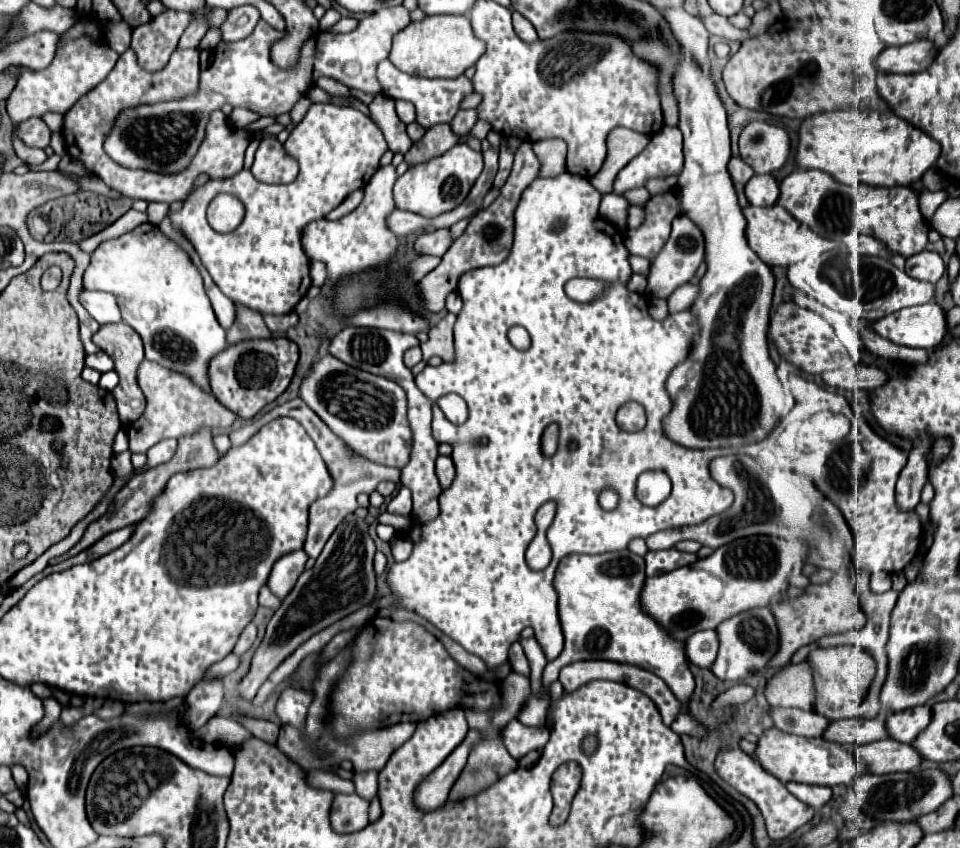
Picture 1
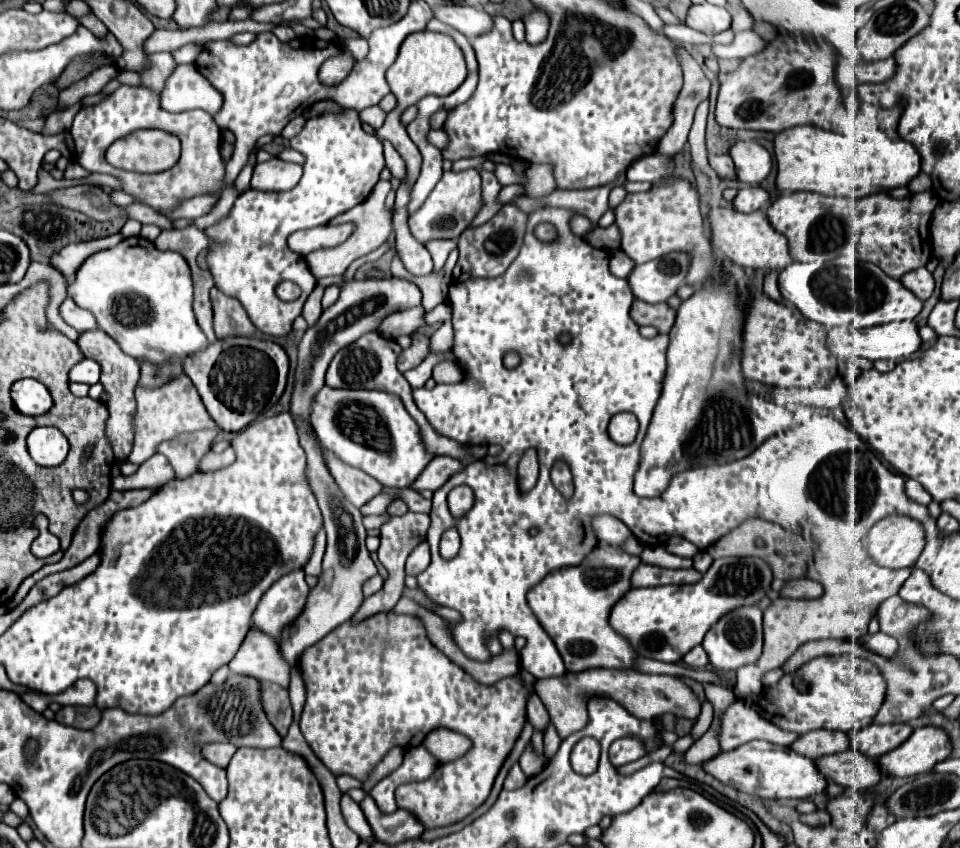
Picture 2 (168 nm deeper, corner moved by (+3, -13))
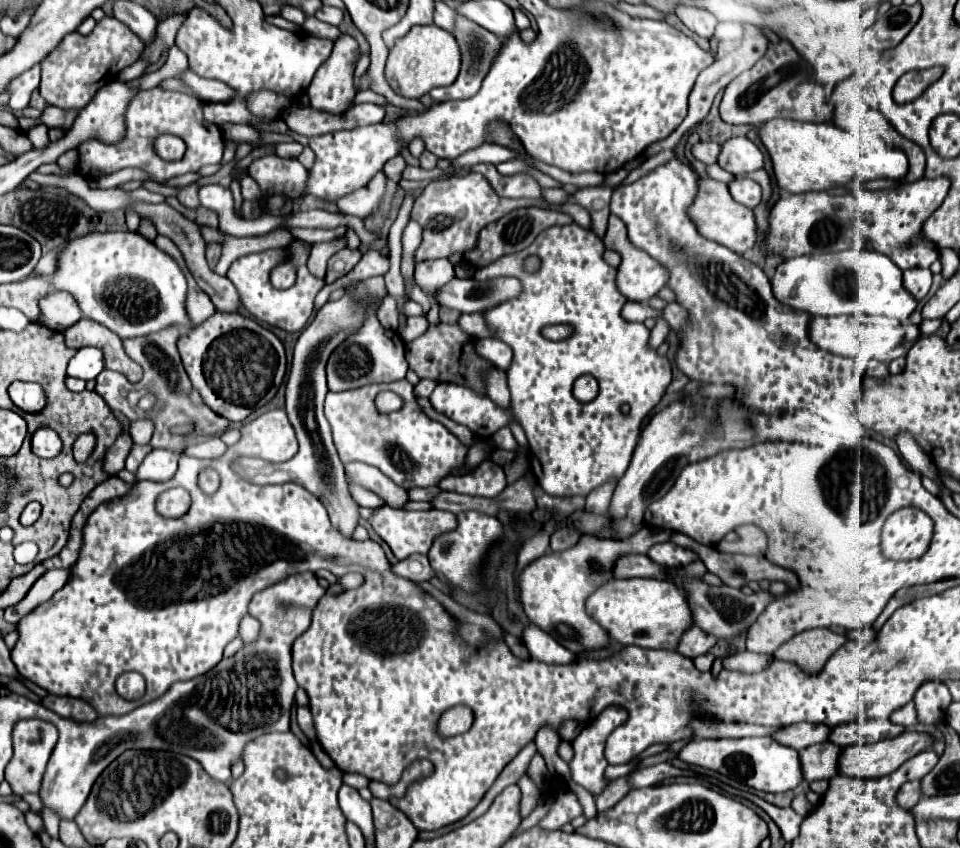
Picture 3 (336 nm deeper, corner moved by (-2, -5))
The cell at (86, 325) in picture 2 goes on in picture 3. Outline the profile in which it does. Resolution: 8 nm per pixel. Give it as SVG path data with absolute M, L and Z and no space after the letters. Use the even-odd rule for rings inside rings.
M51 290L39 300L39 310L41 316L37 318L37 322L41 326L47 326L49 330L69 328L81 318L81 310L77 308L77 302L73 300L73 296L69 296L69 292Z

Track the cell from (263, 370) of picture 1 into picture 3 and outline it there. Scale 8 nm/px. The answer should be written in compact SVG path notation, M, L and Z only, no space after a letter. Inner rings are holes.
M215 312L213 316L209 316L209 320L197 324L187 334L183 334L177 340L177 348L183 360L185 372L189 380L193 382L193 388L201 394L203 402L213 412L217 412L219 416L225 416L231 422L243 422L249 414L265 406L275 396L287 370L285 348L279 342L279 338L273 332L265 330L261 324L257 324L253 318L247 318L239 312Z

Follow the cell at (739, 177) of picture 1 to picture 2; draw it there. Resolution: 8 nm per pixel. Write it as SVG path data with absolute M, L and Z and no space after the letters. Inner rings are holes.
M708 156L708 162L712 166L712 170L724 178L724 180L730 180L730 178L736 178L736 168L734 168L734 162L730 156Z

